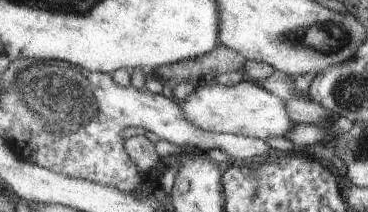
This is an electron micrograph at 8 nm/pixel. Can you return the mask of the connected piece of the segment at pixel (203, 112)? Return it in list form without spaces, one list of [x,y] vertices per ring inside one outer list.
[[[243,79],[234,86],[212,82],[202,84],[180,102],[185,117],[203,131],[251,136],[264,140],[269,137],[287,138],[289,131],[297,127],[298,123],[293,123],[292,115],[289,115],[287,103],[288,101],[281,99],[281,96],[267,91],[265,87],[249,79]]]

